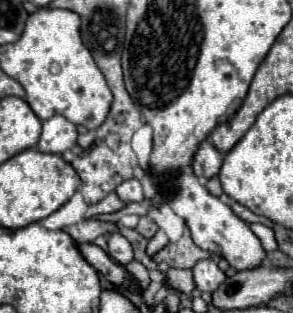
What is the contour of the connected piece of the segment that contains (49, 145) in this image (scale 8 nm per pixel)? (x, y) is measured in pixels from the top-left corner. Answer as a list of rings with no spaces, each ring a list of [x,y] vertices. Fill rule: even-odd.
[[[54,115],[52,119],[42,123],[42,135],[38,141],[38,149],[42,153],[64,153],[78,139],[76,125],[70,123],[62,115]]]

